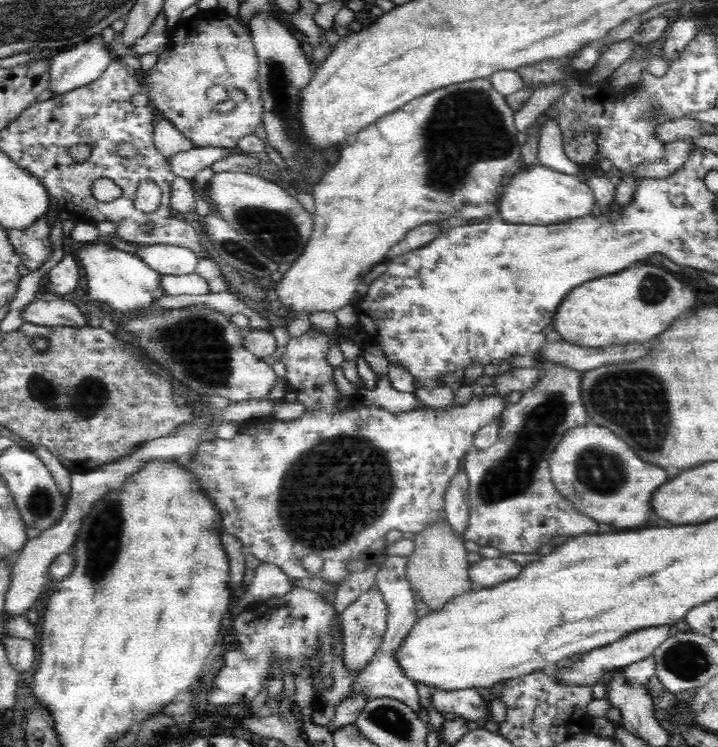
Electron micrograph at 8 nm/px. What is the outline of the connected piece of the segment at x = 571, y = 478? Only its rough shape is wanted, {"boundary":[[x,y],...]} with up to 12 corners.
{"boundary":[[590,421],[550,457],[576,510],[622,528],[648,520],[666,470]]}

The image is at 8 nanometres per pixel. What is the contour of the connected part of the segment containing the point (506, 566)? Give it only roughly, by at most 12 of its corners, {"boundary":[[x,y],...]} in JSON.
{"boundary":[[504,557],[469,566],[475,588],[516,578],[524,566]]}

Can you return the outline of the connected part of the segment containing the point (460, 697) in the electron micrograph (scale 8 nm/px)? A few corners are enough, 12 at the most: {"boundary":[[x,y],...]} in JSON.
{"boundary":[[436,689],[430,700],[442,715],[454,712],[473,726],[490,719],[474,689]]}

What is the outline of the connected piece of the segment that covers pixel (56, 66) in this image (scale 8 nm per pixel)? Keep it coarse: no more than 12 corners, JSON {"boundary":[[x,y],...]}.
{"boundary":[[86,41],[50,58],[49,90],[96,80],[114,59]]}

